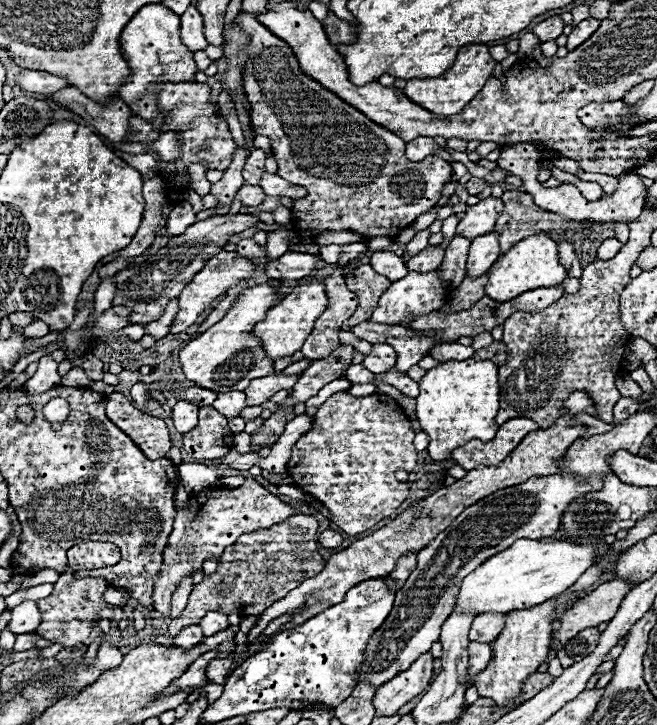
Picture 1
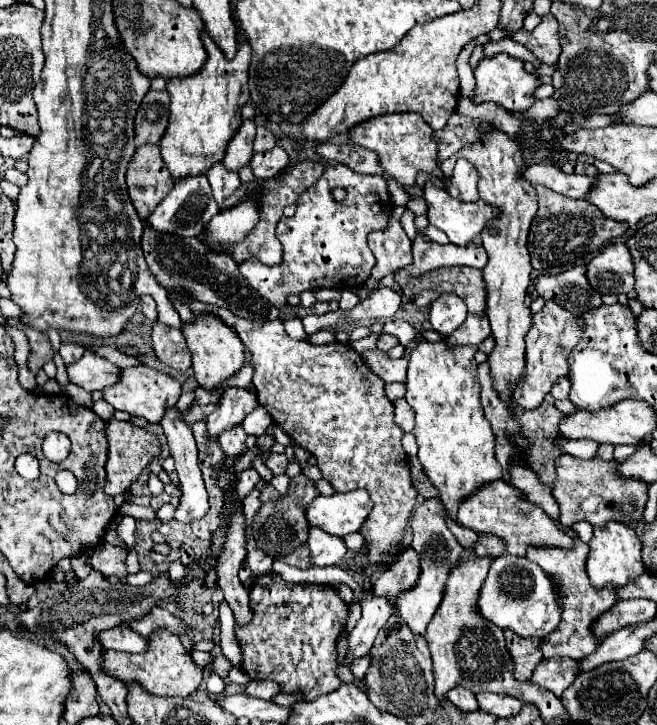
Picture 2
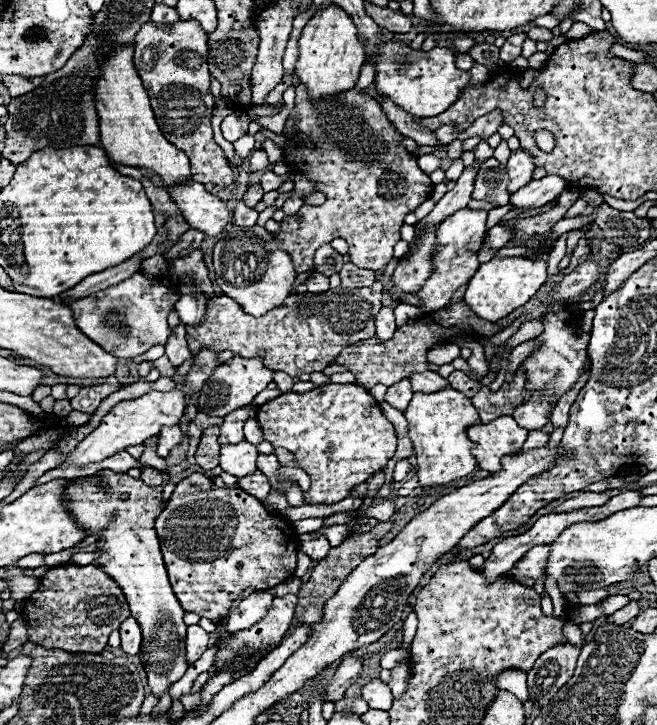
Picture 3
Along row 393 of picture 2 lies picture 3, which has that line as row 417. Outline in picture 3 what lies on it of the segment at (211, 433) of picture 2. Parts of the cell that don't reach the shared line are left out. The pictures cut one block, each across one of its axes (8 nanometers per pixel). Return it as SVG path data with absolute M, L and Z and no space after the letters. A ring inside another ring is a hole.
M254 404L250 406L244 406L236 412L230 412L228 416L224 416L224 424L220 426L220 446L226 446L226 444L240 444L244 440L244 432L242 432L242 426L248 418L254 418Z

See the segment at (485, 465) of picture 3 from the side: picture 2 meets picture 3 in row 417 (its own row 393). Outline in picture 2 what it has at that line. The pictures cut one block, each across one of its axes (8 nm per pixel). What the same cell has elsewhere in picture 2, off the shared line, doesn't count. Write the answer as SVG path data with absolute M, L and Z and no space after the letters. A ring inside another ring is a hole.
M488 130L474 144L464 146L464 150L454 154L440 164L447 178L452 177L455 162L458 158L468 158L480 174L478 192L484 202L502 210L502 216L492 222L498 228L498 236L490 232L482 232L482 244L488 254L488 264L484 268L484 282L488 290L488 320L492 328L492 336L496 340L494 352L488 356L488 364L494 376L494 388L498 390L504 402L510 400L512 390L518 378L524 372L524 336L530 328L530 310L524 304L526 288L530 284L530 254L528 254L528 228L532 218L536 216L538 202L536 192L530 182L520 182L516 174L524 170L524 150L520 148L518 138L508 138L502 130Z

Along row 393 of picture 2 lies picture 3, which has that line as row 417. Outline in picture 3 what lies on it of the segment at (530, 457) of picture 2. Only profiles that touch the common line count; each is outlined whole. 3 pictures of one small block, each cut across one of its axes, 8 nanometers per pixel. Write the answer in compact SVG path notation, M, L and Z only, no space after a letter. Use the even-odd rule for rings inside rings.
M520 368L514 376L514 380L510 384L504 384L498 392L490 392L486 386L472 398L472 404L476 406L476 410L480 412L482 422L494 420L496 416L510 416L516 408L516 404L524 402L522 398L522 390L526 384L526 376L524 370Z

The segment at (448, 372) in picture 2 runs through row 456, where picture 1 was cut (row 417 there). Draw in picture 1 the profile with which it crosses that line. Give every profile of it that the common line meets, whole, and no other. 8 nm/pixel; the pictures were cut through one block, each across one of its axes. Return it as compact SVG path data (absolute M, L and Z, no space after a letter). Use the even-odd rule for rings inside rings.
M474 358L444 362L426 370L424 378L418 384L420 384L420 396L416 398L416 416L422 430L430 436L428 454L434 460L446 460L454 448L464 446L468 440L478 438L482 442L490 442L496 436L500 428L496 424L496 414L500 404L500 386L498 386L498 366L494 362L474 360Z

